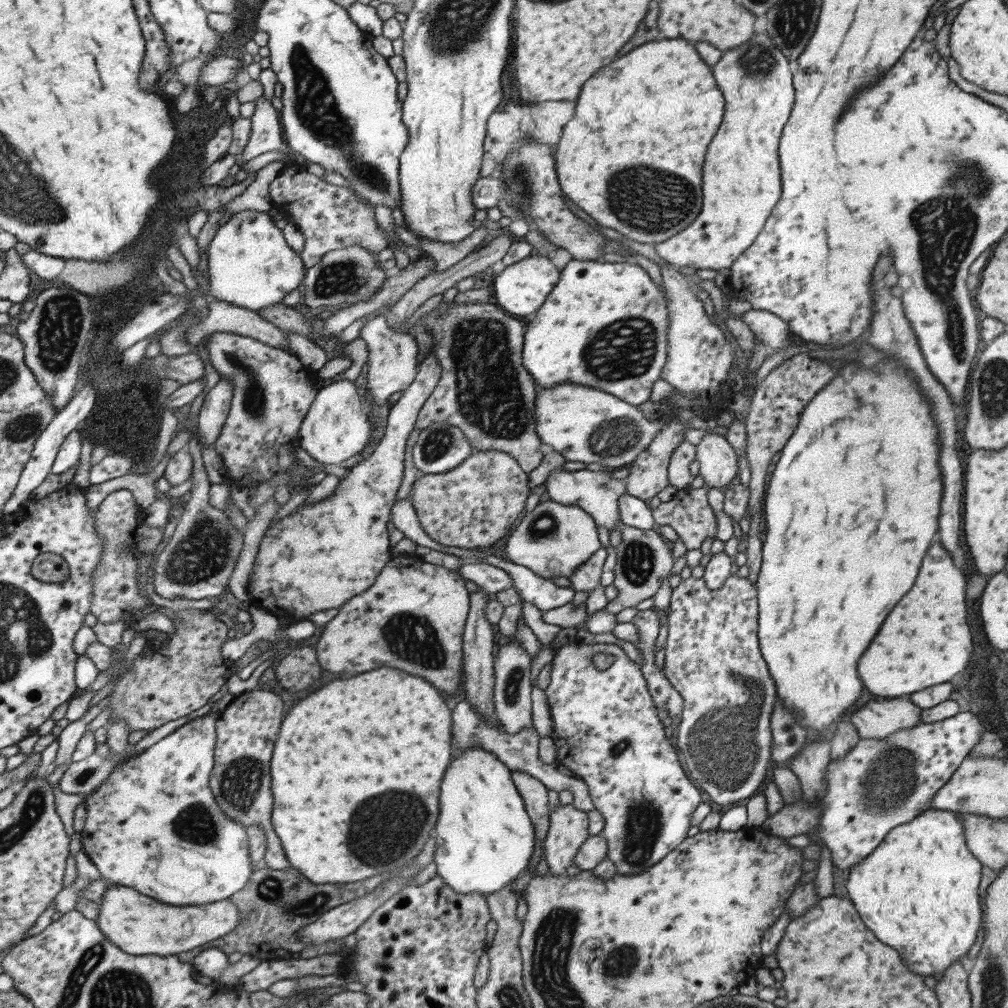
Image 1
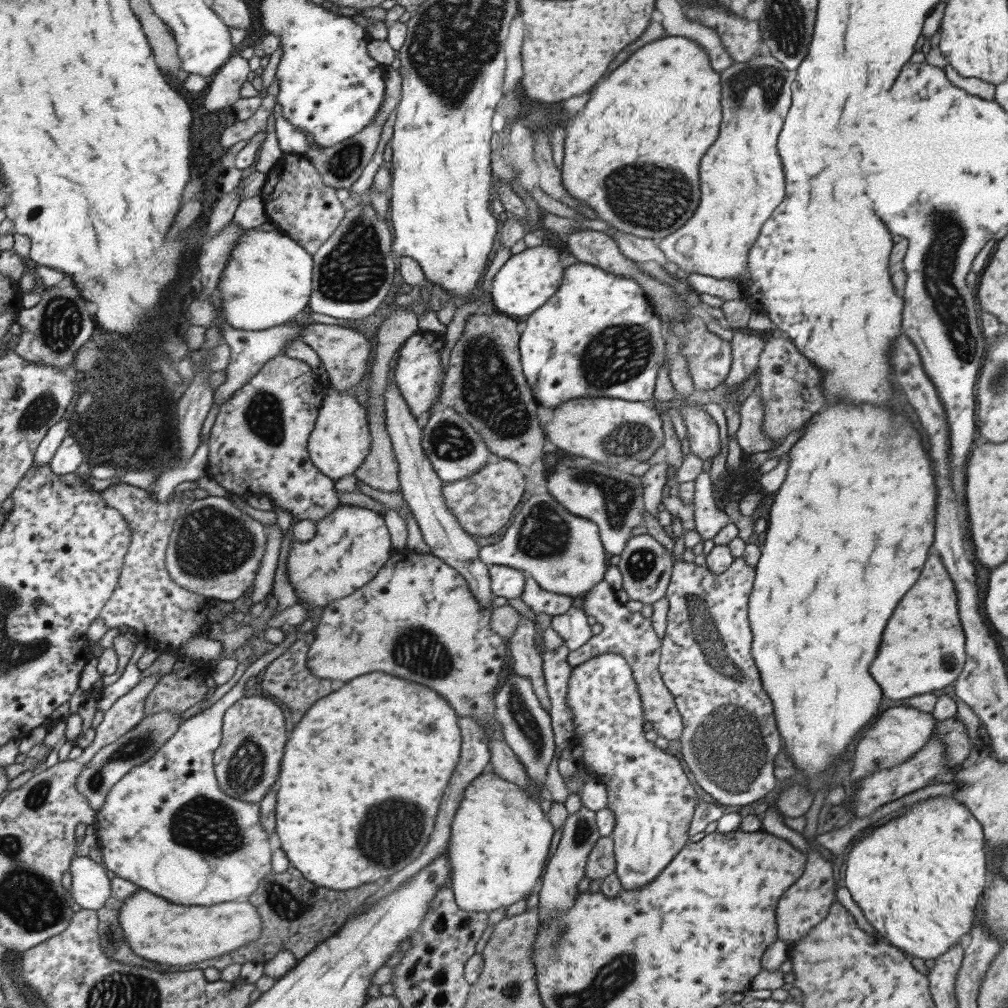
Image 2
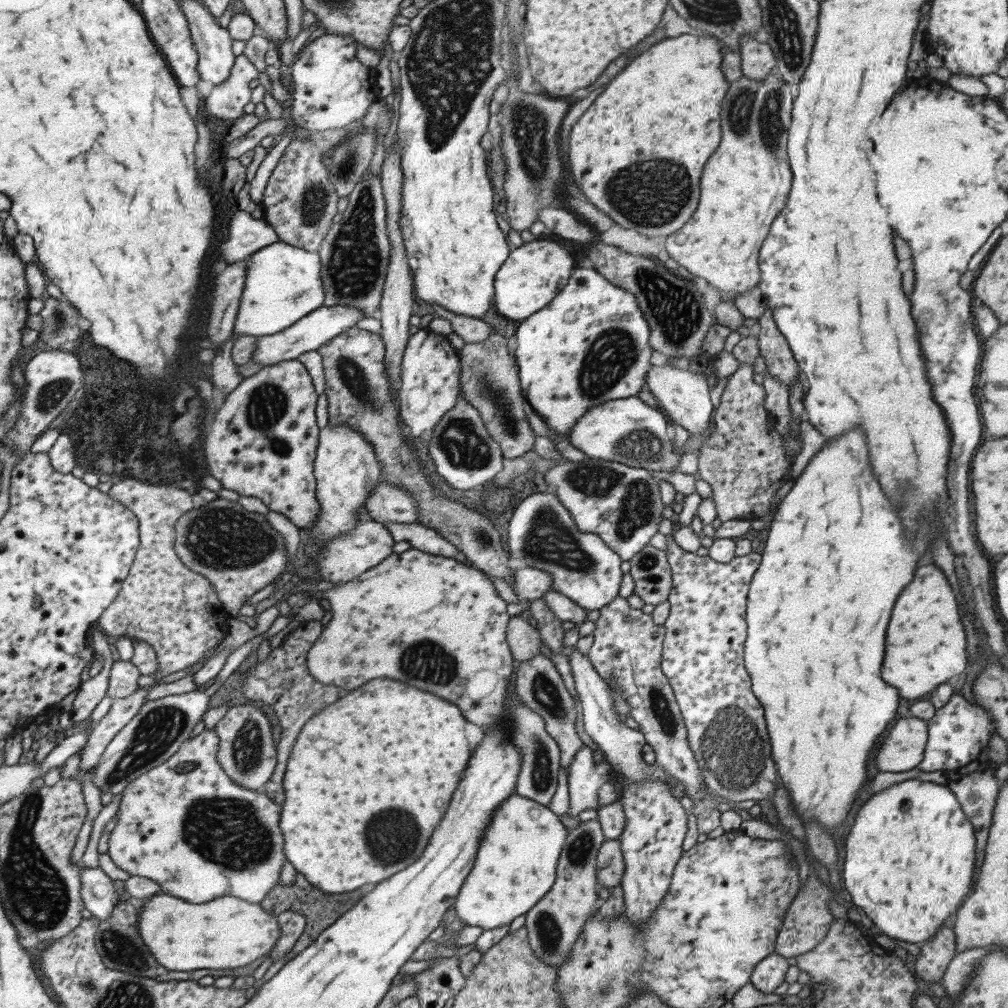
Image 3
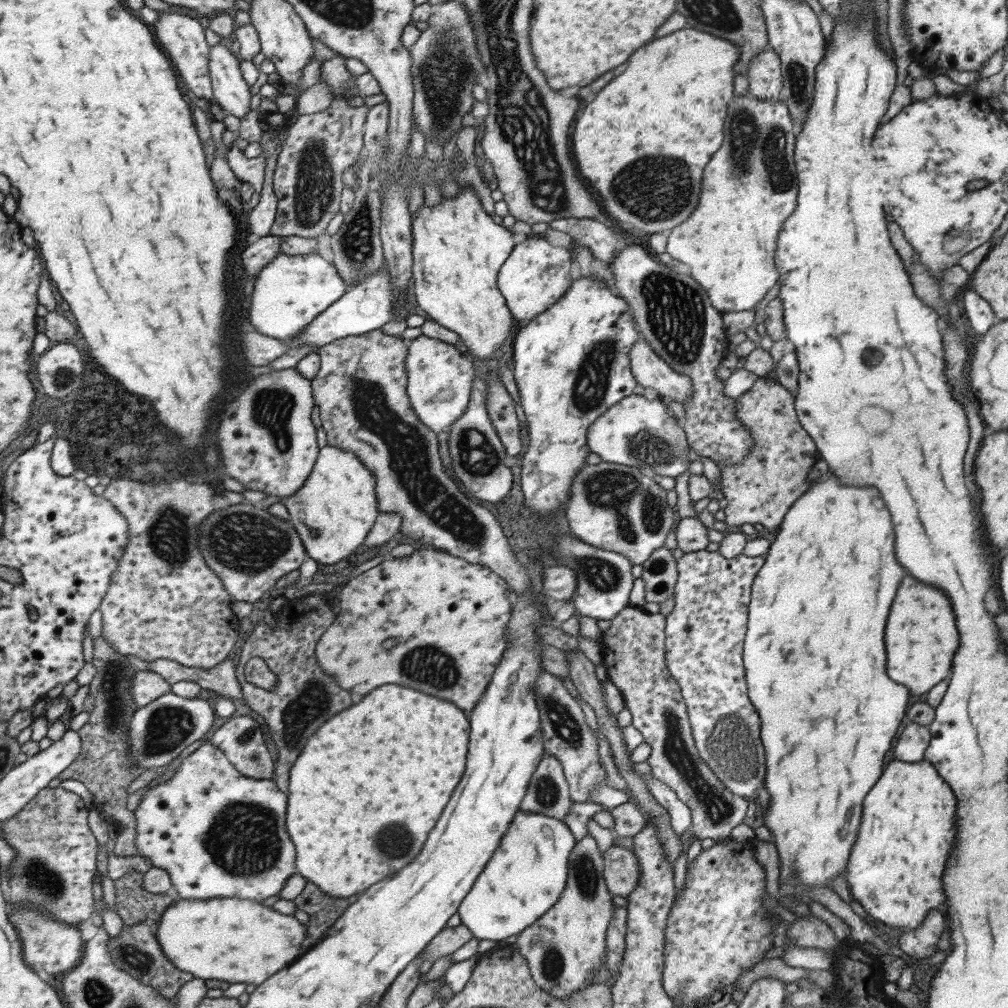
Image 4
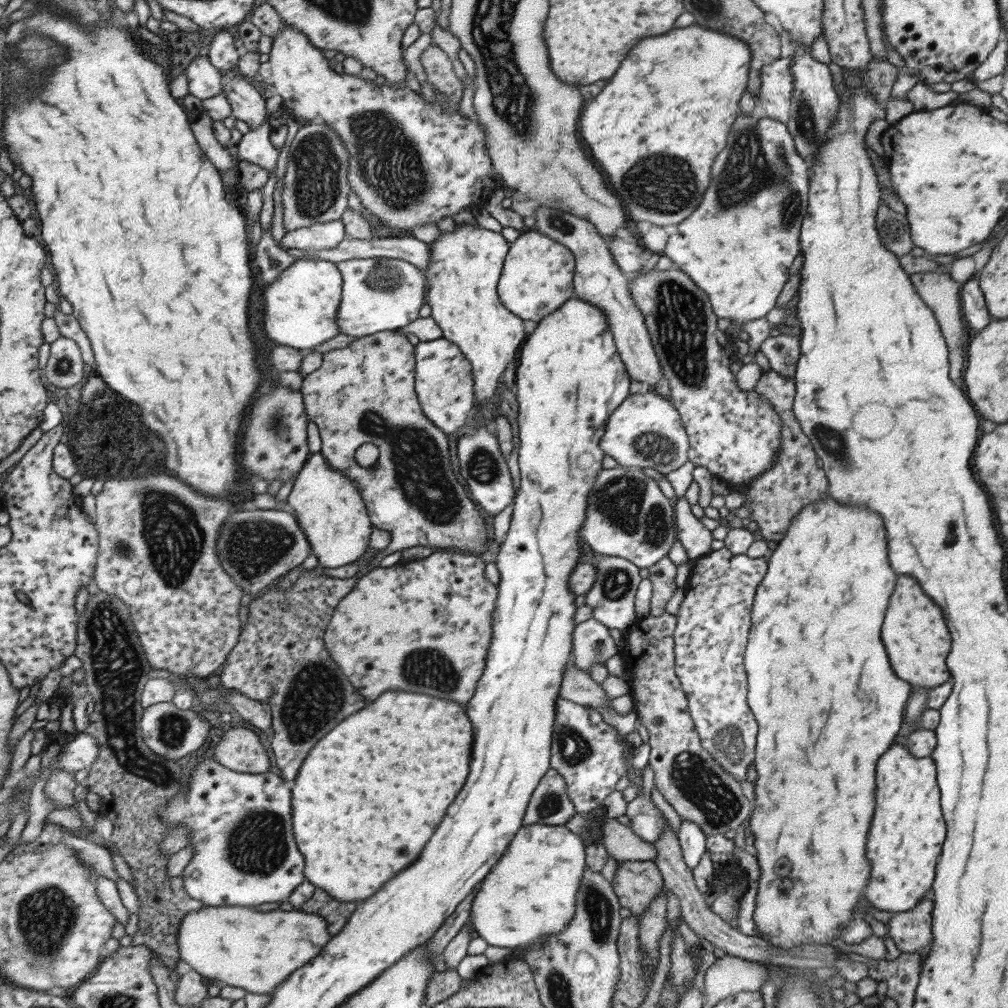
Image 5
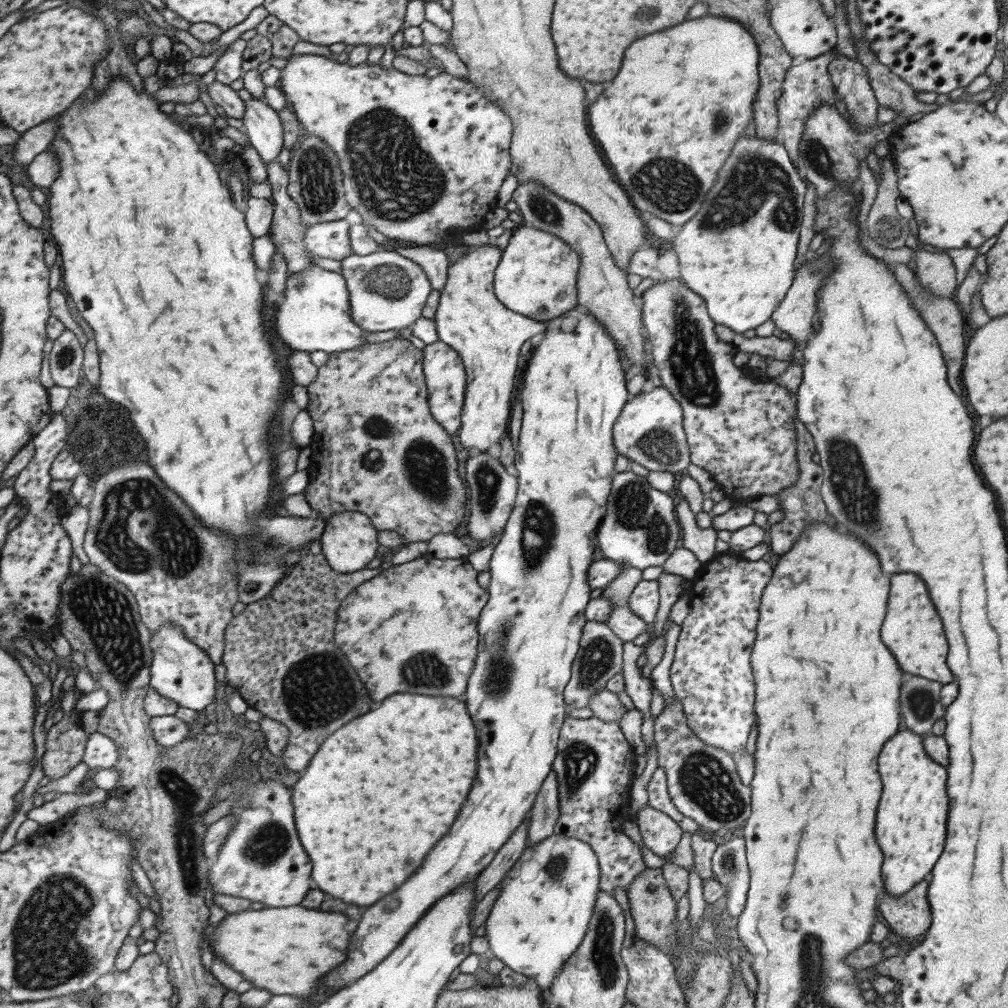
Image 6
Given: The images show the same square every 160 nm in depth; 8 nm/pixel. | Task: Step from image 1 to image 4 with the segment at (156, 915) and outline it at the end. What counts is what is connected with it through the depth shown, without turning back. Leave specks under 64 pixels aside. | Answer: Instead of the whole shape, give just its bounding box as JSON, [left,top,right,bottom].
[155,898,305,986]

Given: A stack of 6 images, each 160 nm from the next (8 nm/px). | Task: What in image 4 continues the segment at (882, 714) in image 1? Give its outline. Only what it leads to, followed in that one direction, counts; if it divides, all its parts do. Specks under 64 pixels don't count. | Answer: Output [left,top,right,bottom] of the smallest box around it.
[893,723,930,762]

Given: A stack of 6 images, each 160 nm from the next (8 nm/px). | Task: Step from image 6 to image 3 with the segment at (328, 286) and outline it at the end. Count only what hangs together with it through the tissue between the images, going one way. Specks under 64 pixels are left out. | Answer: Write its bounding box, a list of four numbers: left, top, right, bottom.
[232,239,323,336]

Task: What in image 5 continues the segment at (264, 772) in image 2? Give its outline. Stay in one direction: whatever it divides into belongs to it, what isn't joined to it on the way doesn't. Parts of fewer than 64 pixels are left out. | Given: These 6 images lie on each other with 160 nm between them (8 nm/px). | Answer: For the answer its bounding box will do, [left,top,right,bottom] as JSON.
[211,727,269,774]

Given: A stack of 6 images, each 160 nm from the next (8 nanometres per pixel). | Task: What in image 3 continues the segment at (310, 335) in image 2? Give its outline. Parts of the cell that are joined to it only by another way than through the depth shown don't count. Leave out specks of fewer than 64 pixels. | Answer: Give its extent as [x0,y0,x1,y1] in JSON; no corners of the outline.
[316,327,512,588]

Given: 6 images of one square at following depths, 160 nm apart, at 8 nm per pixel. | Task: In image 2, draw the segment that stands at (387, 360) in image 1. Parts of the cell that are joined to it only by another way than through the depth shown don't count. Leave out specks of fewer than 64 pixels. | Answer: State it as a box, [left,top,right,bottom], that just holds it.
[392,332,443,421]

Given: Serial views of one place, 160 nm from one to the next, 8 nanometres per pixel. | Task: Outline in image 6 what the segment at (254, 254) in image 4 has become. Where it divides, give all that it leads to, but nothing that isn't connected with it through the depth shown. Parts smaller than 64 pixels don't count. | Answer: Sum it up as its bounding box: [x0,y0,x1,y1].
[302,219,352,261]

